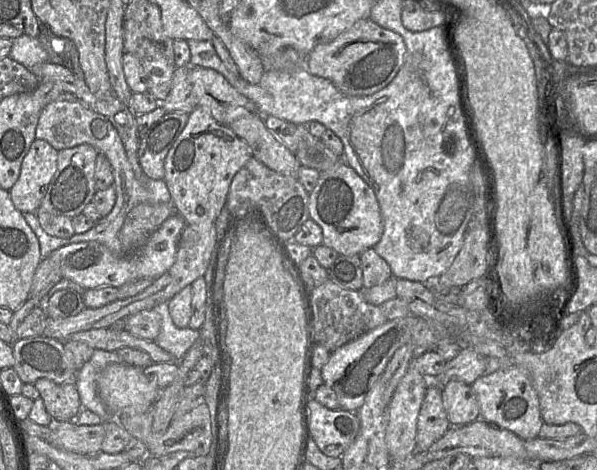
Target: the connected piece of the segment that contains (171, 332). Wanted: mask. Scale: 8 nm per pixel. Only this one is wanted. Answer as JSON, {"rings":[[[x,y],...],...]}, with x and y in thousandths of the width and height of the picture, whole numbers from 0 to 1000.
{"rings":[[[281,643],[256,655],[270,672],[270,700],[258,728],[296,766],[305,764],[322,732],[333,719],[333,704],[315,696],[300,698],[281,662]]]}

